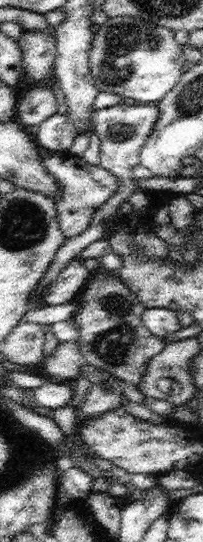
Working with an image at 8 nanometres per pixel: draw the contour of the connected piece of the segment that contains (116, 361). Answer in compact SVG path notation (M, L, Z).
M104 268L93 274L80 300L82 305L74 320L80 328L79 344L89 363L139 388L152 358L162 354L168 346L146 326L144 315L149 308L124 281L111 276Z

